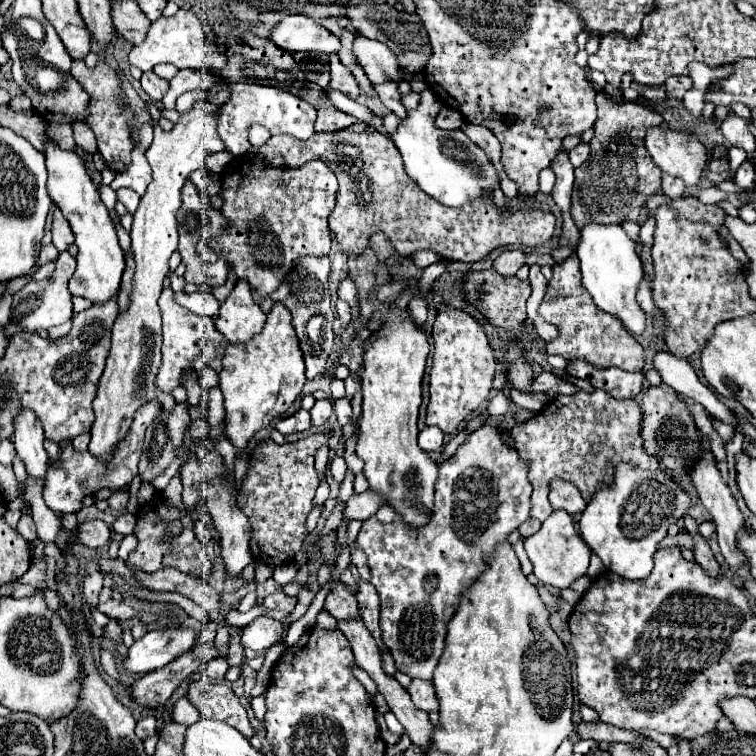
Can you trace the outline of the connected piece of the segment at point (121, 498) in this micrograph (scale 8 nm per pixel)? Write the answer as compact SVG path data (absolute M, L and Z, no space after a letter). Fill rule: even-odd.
M116 491L110 499L108 499L108 507L114 511L124 511L128 503L128 493L126 491Z

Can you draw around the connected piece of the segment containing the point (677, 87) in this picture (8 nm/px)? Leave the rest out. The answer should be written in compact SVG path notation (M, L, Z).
M686 75L670 77L670 79L666 81L666 91L668 91L670 95L674 95L674 97L684 95L690 87L692 87L692 79L690 79L690 77L686 77Z

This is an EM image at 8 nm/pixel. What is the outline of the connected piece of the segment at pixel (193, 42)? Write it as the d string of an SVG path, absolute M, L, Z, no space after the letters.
M180 9L174 17L160 17L152 23L152 27L146 33L146 39L140 45L134 45L130 51L130 65L140 67L146 71L146 65L158 65L158 63L172 63L176 67L192 67L192 69L224 69L226 67L226 55L210 43L212 31L192 13Z

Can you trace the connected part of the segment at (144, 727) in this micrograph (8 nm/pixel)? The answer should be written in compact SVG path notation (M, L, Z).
M144 717L144 719L138 721L138 725L136 725L136 735L138 735L140 739L146 739L146 737L156 735L156 733L158 733L158 731L156 731L156 719L154 719L154 717Z

